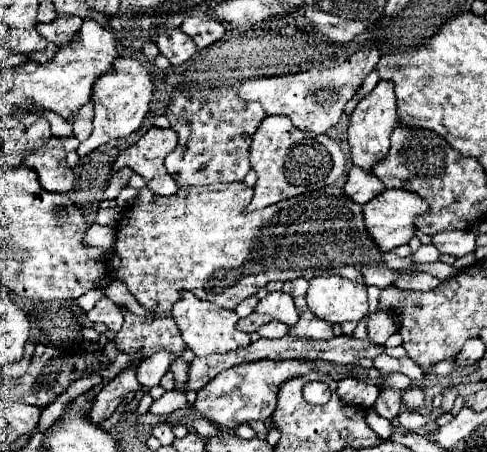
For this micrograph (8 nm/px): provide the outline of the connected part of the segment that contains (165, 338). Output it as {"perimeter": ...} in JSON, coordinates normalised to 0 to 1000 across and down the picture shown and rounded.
{"perimeter":[[[255,684],[255,719],[238,737],[238,763],[255,781],[292,772],[296,785],[312,785],[337,768],[366,785],[382,768],[357,706],[287,701],[263,684]]]}

